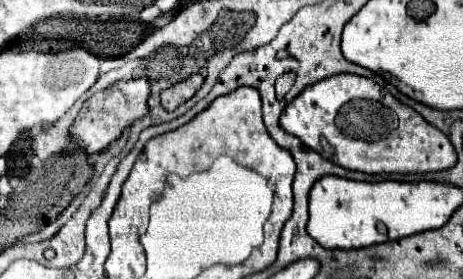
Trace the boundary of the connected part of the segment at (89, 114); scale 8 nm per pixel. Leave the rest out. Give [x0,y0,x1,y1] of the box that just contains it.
[69,79,149,155]

